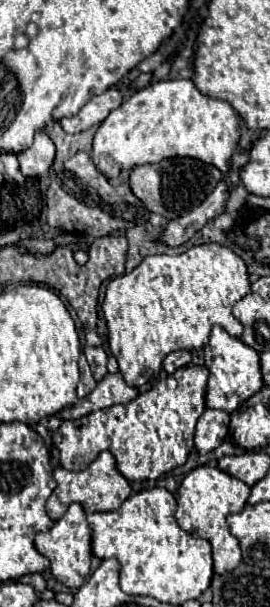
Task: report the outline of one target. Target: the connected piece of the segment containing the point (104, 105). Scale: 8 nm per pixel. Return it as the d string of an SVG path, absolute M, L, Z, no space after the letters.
M112 87L112 89L104 91L102 95L94 95L94 97L80 109L80 113L78 113L76 117L62 119L60 125L62 125L62 129L64 129L66 133L80 133L80 131L84 131L84 129L88 129L88 127L92 127L92 125L102 123L112 109L120 107L120 103L122 103L122 93L120 93L116 87Z

